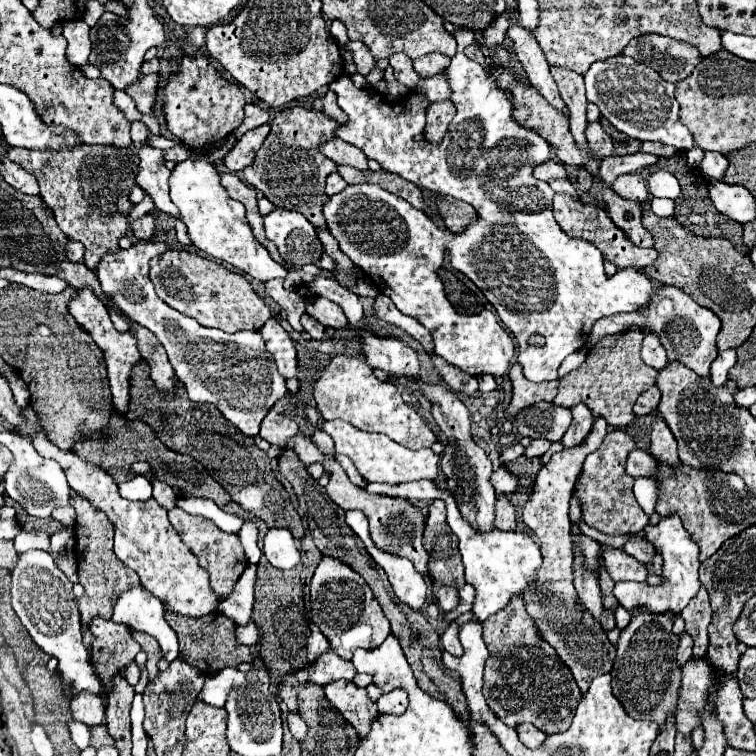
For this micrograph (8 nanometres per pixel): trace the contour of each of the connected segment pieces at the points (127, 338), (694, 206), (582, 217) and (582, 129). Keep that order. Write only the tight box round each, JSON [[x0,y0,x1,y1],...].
[[68,289,140,413],[668,153,748,253],[554,195,658,269],[550,67,590,155]]

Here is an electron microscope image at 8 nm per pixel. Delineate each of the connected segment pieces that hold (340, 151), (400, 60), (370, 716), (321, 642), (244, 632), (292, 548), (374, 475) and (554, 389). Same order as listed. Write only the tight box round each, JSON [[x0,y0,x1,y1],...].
[[322,139,368,171],[388,53,420,89],[324,681,380,737],[306,635,330,657],[238,623,259,646],[262,527,302,571],[322,421,440,485],[508,363,560,417]]

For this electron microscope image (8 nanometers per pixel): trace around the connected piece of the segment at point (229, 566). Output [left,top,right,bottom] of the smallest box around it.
[168,507,248,601]

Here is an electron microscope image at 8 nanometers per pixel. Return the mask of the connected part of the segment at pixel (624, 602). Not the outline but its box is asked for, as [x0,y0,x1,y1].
[614,513,701,613]

